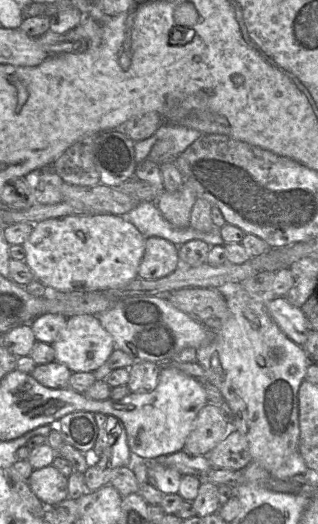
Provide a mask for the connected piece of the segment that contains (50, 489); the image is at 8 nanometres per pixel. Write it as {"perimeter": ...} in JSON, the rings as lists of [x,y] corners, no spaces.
{"perimeter":[[[49,465],[34,469],[27,483],[33,494],[45,506],[52,506],[67,498],[67,479],[53,465]]]}

